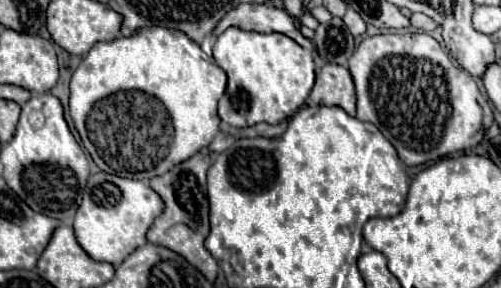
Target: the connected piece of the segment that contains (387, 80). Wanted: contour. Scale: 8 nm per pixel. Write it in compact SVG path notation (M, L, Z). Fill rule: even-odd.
M387 33L365 37L349 59L349 71L357 89L357 119L373 123L397 149L405 165L423 165L449 153L477 147L485 137L483 107L473 77L449 61L449 53L429 33Z

